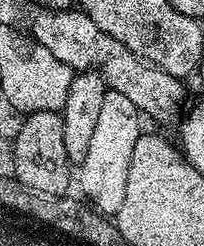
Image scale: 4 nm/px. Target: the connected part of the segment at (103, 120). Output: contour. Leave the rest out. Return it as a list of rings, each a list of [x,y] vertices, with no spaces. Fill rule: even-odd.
[[[107,90],[104,103],[100,106],[96,130],[93,131],[88,146],[88,154],[84,154],[76,168],[76,184],[82,187],[81,195],[94,196],[106,211],[113,211],[121,203],[126,171],[132,160],[131,145],[136,145],[138,137],[144,132],[141,122],[143,123],[138,108],[132,106],[132,102],[124,98],[124,94]]]

